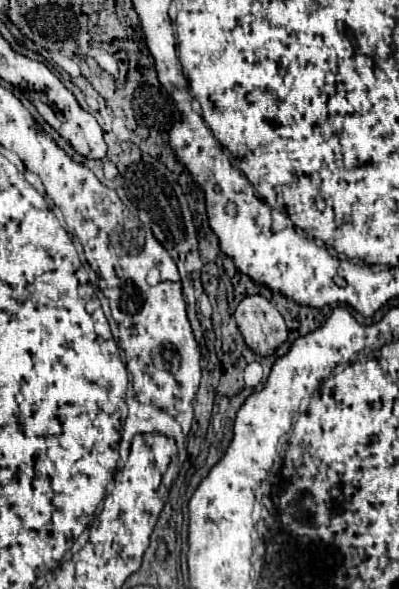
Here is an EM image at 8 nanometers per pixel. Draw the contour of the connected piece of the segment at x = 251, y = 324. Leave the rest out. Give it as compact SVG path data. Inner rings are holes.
M247 296L235 310L237 326L257 354L273 354L287 340L287 326L277 308L263 296Z

